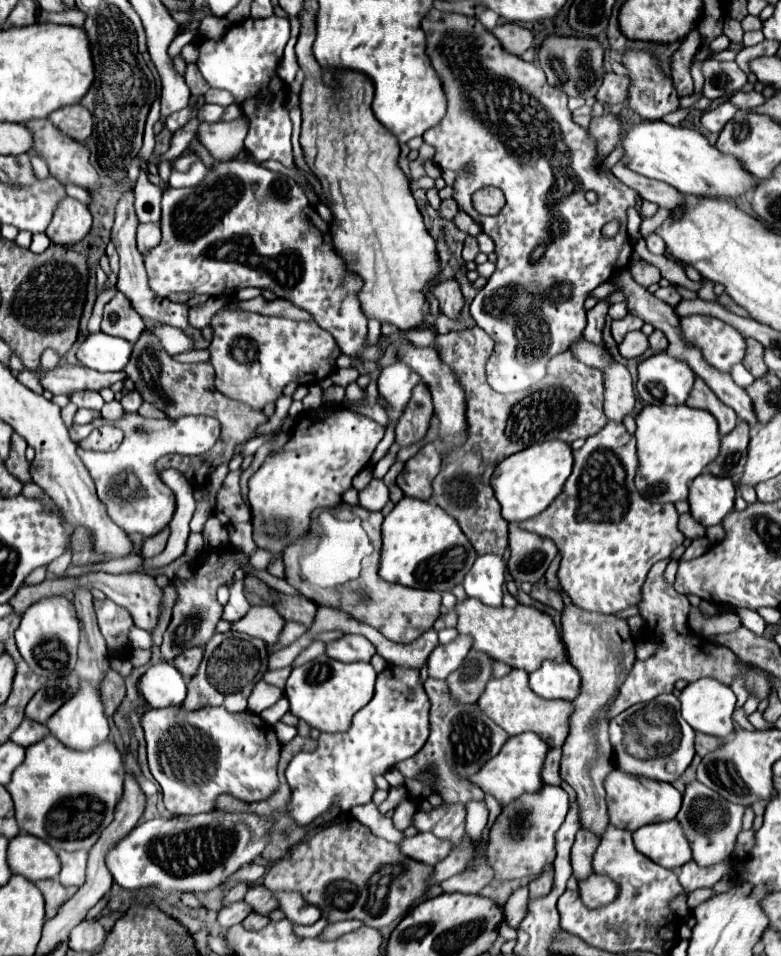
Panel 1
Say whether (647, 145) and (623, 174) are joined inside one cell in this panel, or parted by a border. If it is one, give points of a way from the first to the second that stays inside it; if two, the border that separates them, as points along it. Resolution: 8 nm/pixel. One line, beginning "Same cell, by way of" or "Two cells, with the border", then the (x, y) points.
Two cells, with the border (620, 161), (625, 164), (625, 167), (636, 172), (636, 174), (651, 178), (652, 180), (665, 182), (688, 198)

